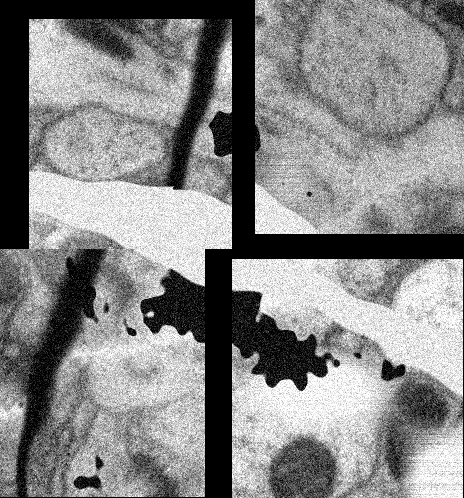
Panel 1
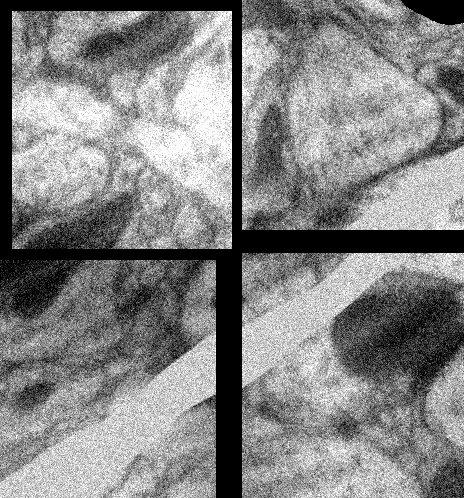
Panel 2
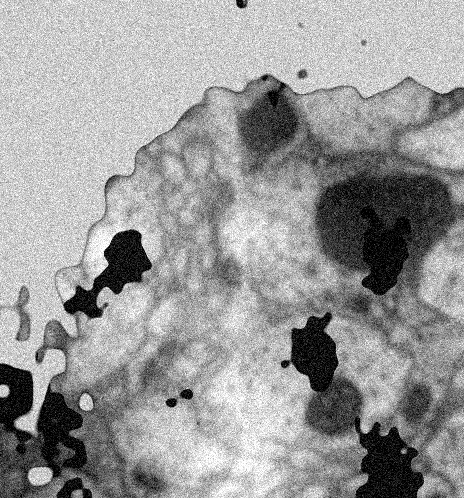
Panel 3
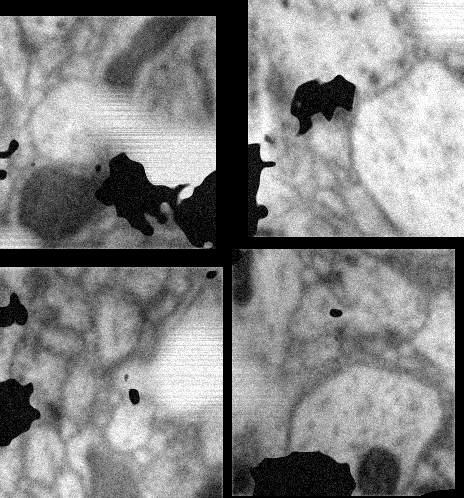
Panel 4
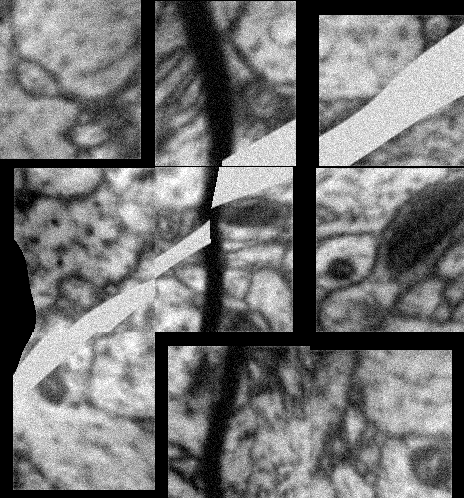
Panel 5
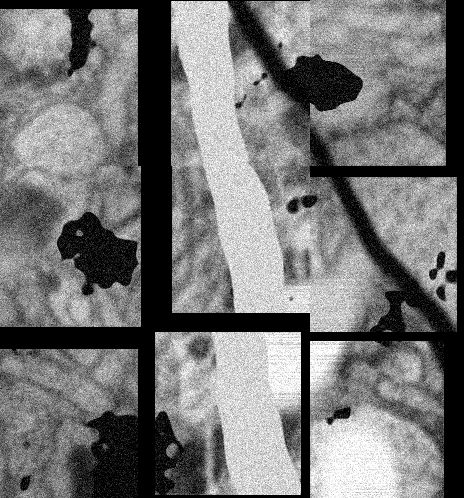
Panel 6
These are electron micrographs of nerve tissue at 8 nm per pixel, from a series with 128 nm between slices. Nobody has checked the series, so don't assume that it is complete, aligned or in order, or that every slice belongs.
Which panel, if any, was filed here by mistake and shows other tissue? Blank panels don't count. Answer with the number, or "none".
5

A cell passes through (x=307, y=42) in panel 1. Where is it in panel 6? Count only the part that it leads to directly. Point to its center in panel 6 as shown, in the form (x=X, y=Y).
(x=407, y=231)

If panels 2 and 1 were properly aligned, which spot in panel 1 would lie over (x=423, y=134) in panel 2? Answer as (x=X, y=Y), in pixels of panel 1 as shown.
(x=437, y=99)

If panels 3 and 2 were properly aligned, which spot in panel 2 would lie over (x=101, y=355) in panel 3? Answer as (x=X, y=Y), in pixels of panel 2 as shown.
(x=37, y=417)

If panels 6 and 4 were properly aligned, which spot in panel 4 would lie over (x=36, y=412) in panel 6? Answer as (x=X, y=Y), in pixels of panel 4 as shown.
(x=62, y=387)

